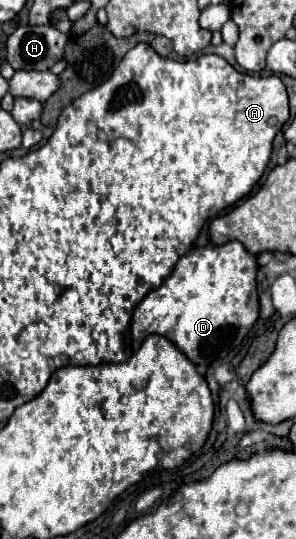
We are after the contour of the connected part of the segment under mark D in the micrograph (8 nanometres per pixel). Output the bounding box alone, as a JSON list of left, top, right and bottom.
[130,240,258,366]

